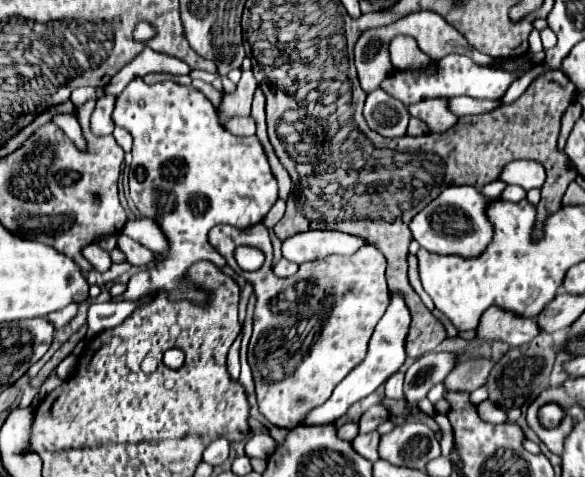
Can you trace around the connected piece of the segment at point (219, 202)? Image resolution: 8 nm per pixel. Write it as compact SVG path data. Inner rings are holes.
M133 78L117 96L111 116L115 126L125 128L133 136L133 162L129 166L131 200L145 218L159 224L169 242L167 254L151 268L133 274L127 282L127 290L121 296L113 296L111 302L139 302L143 294L151 294L159 288L165 288L173 300L189 298L195 302L203 302L205 292L183 292L181 278L185 270L197 260L211 260L219 268L225 266L225 258L219 256L219 252L207 242L207 232L217 224L229 224L235 228L255 226L265 218L265 214L277 200L275 176L269 170L263 146L257 136L239 138L227 132L219 124L213 104L199 90L195 90L193 86L179 86L175 82L157 82L149 86L143 82L143 78Z

